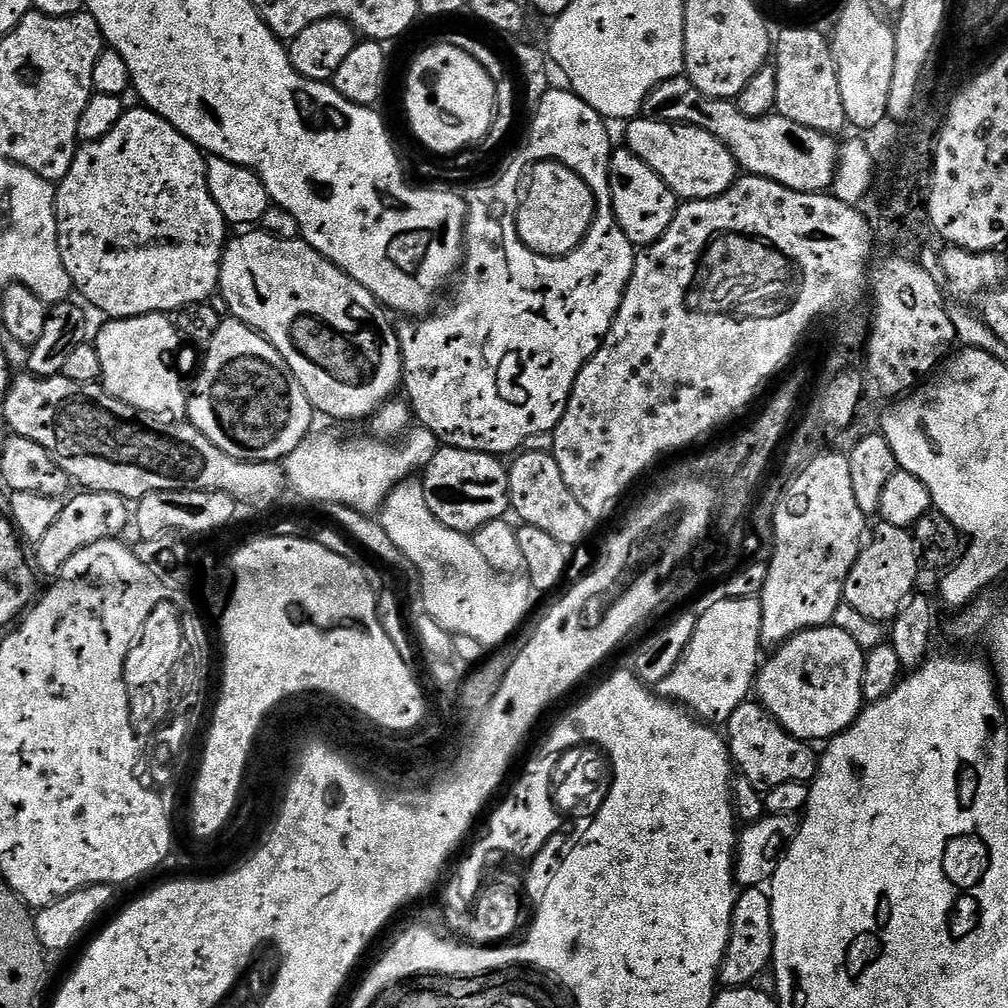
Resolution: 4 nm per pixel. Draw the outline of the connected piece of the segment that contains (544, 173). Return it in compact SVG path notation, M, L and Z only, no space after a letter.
M539 160L531 165L526 191L516 214L516 229L523 244L528 249L534 250L540 256L567 256L584 240L595 216L596 199L590 188L586 186L586 182L583 182L576 171L570 170L569 167L558 163L556 160Z

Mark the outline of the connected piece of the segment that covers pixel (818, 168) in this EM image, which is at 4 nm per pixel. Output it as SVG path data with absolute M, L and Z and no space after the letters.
M681 74L662 82L644 100L643 119L661 120L667 124L689 124L691 128L706 130L706 134L714 134L726 150L736 160L737 165L749 176L765 176L768 180L778 182L795 192L819 192L831 189L832 181L836 179L836 165L840 163L840 148L833 137L827 132L810 130L806 126L798 126L798 122L790 122L790 118L782 118L779 114L750 118L738 110L735 100L710 98Z

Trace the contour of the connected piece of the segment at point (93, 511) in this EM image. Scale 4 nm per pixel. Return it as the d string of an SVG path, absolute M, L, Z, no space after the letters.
M80 490L77 493L76 497L73 495L65 503L62 514L58 514L58 519L50 525L50 531L34 546L34 552L36 552L34 564L41 577L59 577L64 572L66 562L70 562L70 558L74 558L74 554L78 554L78 550L82 550L86 546L94 546L94 542L99 540L119 537L120 531L127 524L129 527L129 501L122 499L118 494L109 492Z

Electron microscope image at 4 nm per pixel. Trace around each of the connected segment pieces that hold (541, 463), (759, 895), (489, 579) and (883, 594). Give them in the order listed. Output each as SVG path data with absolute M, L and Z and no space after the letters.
M521 451L508 468L508 503L511 511L517 512L524 524L550 534L550 538L558 542L569 546L582 543L588 536L590 517L586 510L582 510L578 498L570 494L570 486L566 486L566 478L562 478L558 462L552 457L551 451L528 451Z
M760 886L744 888L734 902L734 914L730 922L730 942L726 946L726 954L720 967L719 983L724 988L742 988L751 985L762 970L770 967L773 954L771 895Z
M409 478L404 480L398 486L394 486L394 490L386 498L384 507L378 513L378 519L382 530L386 530L386 534L390 534L390 539L394 541L394 546L398 546L398 550L402 550L402 554L412 563L413 569L418 573L420 571L420 592L424 595L423 611L427 615L432 616L433 620L438 622L445 631L451 633L453 637L465 635L469 638L476 638L478 642L485 646L491 644L500 644L516 627L520 624L520 619L527 614L532 608L532 596L534 597L534 589L531 580L525 578L523 575L517 574L514 576L504 576L500 572L496 572L486 562L486 558L482 558L481 552L478 550L475 539L471 535L454 530L450 526L446 526L442 522L438 522L438 518L434 518L434 514L430 514L430 506L426 506L426 494L424 493L424 485L419 479Z
M883 522L877 525L873 532L871 529L870 539L861 547L860 557L846 578L843 603L854 606L854 610L866 614L866 618L890 622L909 596L917 591L916 579L920 576L922 552L917 537L911 536L913 533L909 529Z

